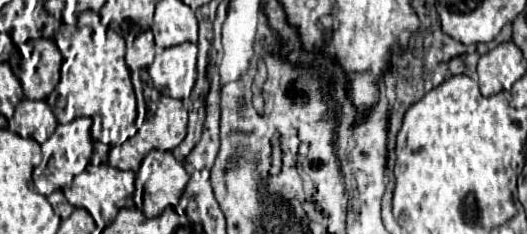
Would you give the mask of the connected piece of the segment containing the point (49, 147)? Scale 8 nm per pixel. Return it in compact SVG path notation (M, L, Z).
M77 118L77 120L73 120L73 122L65 124L65 126L57 126L53 136L49 136L45 144L41 144L43 160L33 170L32 174L34 186L39 194L49 196L51 192L55 192L59 188L69 186L73 176L85 170L85 166L89 164L89 158L91 158L91 148L93 148L89 128L91 128L89 118Z

